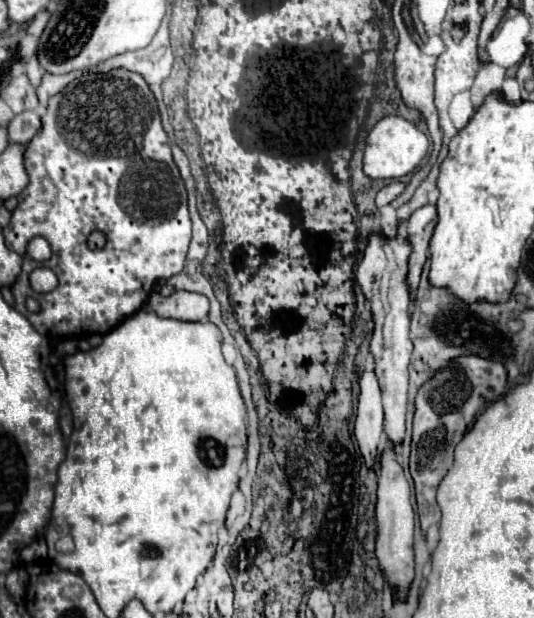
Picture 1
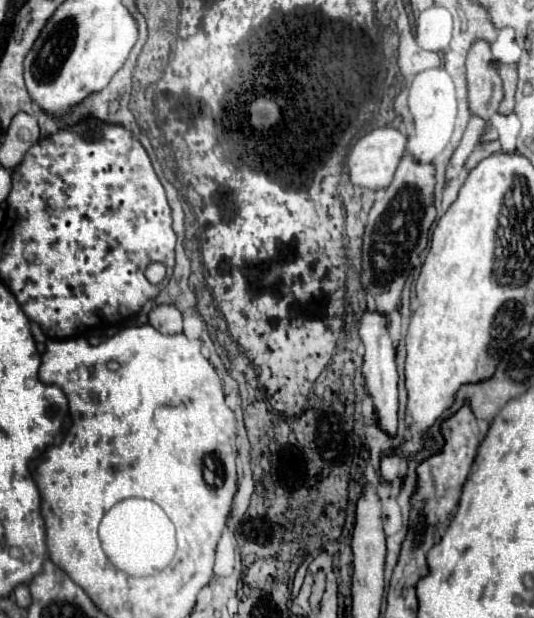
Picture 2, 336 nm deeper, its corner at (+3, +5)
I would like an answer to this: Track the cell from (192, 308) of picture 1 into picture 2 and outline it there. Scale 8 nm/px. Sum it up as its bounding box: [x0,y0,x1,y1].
[149,305,183,335]

